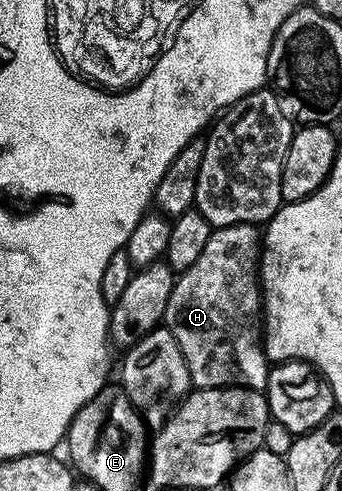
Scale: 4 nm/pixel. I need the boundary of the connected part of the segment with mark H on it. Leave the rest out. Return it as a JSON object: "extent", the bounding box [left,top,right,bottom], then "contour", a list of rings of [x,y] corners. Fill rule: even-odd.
{"extent":[163,224,270,392],"contour":[[[235,224],[225,228],[213,228],[210,242],[202,246],[198,262],[176,277],[174,290],[170,290],[170,302],[166,302],[163,327],[174,334],[182,358],[186,358],[186,370],[192,379],[192,388],[252,388],[264,392],[268,386],[270,361],[264,353],[264,325],[262,323],[262,293],[258,261],[262,251],[262,232],[254,224]]]}

